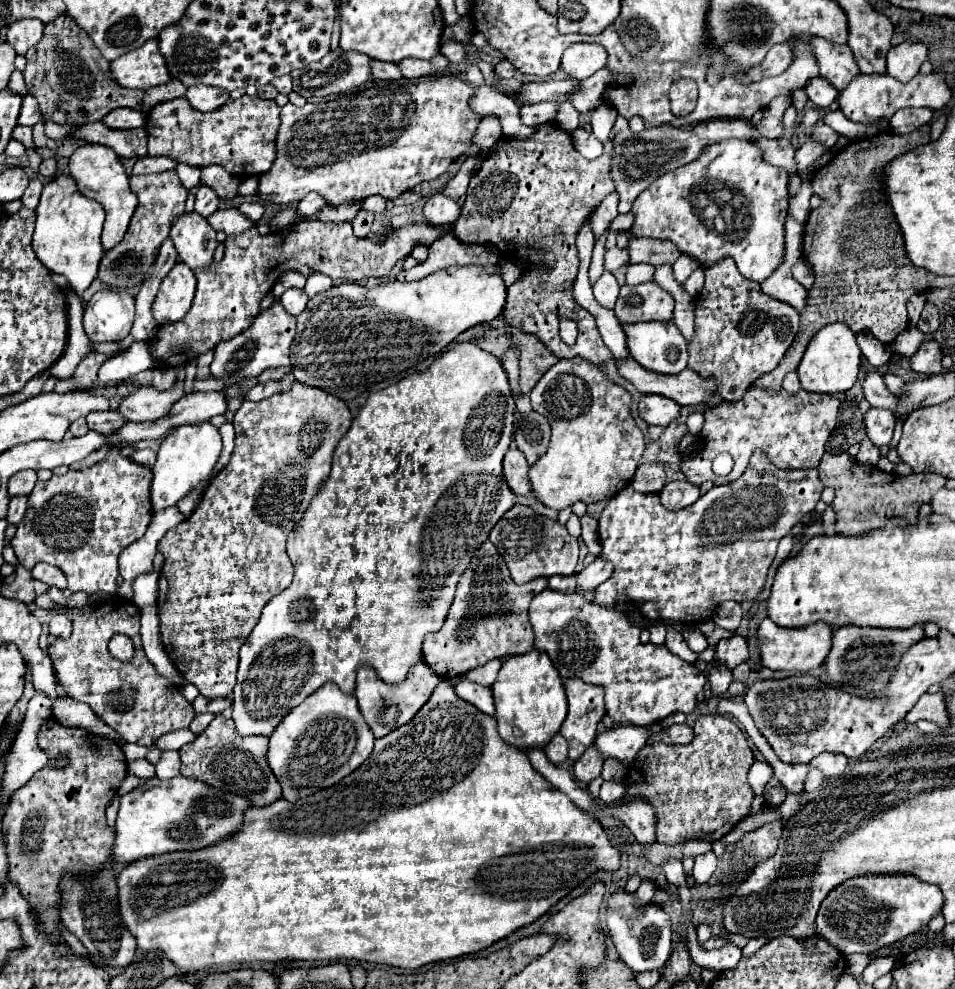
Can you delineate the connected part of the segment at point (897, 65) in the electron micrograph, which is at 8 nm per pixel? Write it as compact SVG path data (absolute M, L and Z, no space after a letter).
M902 42L892 46L888 52L888 74L900 82L908 82L918 74L926 56L928 48L922 42Z

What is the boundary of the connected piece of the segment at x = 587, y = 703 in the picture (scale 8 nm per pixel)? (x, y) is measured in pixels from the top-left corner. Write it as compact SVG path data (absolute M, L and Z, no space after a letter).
M576 678L566 680L564 688L568 696L568 716L560 726L560 734L568 740L568 758L578 760L584 748L594 742L596 726L606 714L604 688Z

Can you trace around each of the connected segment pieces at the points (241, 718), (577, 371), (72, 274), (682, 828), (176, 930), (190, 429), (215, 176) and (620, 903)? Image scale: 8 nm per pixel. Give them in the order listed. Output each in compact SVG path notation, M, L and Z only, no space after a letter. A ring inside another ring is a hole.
M462 342L454 350L438 356L432 366L424 372L416 372L412 376L402 378L400 382L374 392L368 396L366 404L360 408L358 416L352 420L350 430L340 440L334 450L332 472L328 480L322 484L320 494L314 496L312 504L304 512L302 520L296 528L288 534L288 556L296 568L292 584L276 594L262 610L262 616L240 648L240 668L238 668L238 682L234 686L234 704L232 704L232 720L236 722L236 730L244 736L250 734L272 734L272 728L280 724L288 710L296 708L304 698L316 692L326 682L336 682L344 694L354 694L356 684L356 670L360 664L370 664L380 678L388 684L398 684L408 674L412 660L422 658L422 640L430 632L438 632L444 624L444 616L452 606L452 596L468 560L488 540L492 526L502 518L506 510L514 506L514 492L508 492L508 484L504 484L502 474L502 458L510 446L510 438L514 432L514 396L508 384L508 374L504 372L500 360L484 350L480 350L472 342ZM342 454L348 456L348 462L342 462Z
M584 358L560 360L532 390L532 408L550 422L552 436L546 454L530 466L534 496L548 508L568 508L576 502L594 504L618 494L632 482L644 452L644 434L630 414L630 394L606 380Z
M56 174L44 186L40 204L36 208L36 230L32 246L40 262L50 272L66 276L78 294L82 294L92 284L98 272L98 264L104 256L104 248L100 244L102 224L104 208L98 202L86 198L70 174Z
M722 714L700 716L694 722L694 738L690 744L664 744L654 742L646 744L626 770L626 782L630 786L628 796L646 800L654 806L656 812L656 842L662 844L680 844L686 840L704 840L716 842L726 836L742 818L752 810L754 792L746 782L746 774L754 764L754 754L748 746L746 734L742 728Z
M440 682L440 688L436 688L428 704L424 704L424 708L408 724L376 740L372 754L368 760L364 760L364 764L360 764L360 768L356 768L356 772L342 778L338 784L298 802L288 802L282 798L264 808L250 808L248 814L244 814L244 832L240 832L240 836L232 836L232 840L222 840L212 848L202 848L196 852L172 852L164 856L140 858L128 864L118 876L118 898L122 920L136 936L138 948L144 952L160 948L162 954L182 970L202 970L232 962L330 962L342 958L414 970L430 962L480 952L548 914L558 900L568 896L598 870L616 872L618 868L620 850L604 834L600 818L584 812L566 794L554 788L540 772L536 772L526 752L504 742L496 730L494 716L488 716L472 704L460 700L454 688Z
M208 420L198 422L198 424L182 424L174 428L162 442L158 450L158 460L156 466L152 468L152 508L154 510L164 510L170 506L176 506L180 496L186 496L196 484L202 480L210 478L210 472L220 456L222 450L222 436L220 430L210 424Z
M208 166L208 168L202 168L202 184L212 186L212 190L218 194L218 198L232 200L236 196L236 188L240 186L240 178L232 176L224 168Z
M616 892L608 898L608 910L606 910L606 922L610 928L610 936L614 940L614 946L620 954L620 960L634 972L648 972L648 970L660 970L670 952L672 952L672 928L668 914L656 906L650 904L642 910L642 916L636 916L640 910L634 904L636 896L626 892Z

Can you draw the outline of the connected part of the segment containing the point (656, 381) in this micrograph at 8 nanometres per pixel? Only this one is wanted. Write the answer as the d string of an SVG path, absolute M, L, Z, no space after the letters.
M624 358L616 362L618 374L632 382L642 394L660 394L674 400L680 406L698 404L710 400L714 392L708 388L708 380L700 380L690 368L678 374L658 374L642 368L634 358Z

